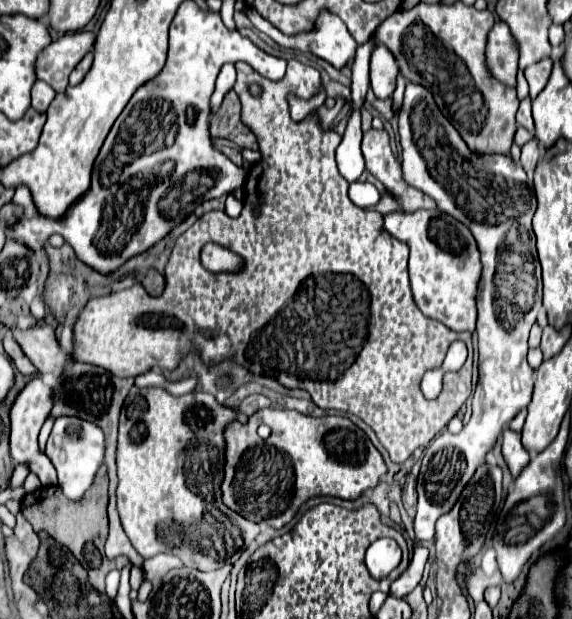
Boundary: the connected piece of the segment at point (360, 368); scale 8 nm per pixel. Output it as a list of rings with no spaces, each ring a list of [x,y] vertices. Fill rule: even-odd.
[[[288,61],[288,71],[284,75],[284,79],[280,81],[270,81],[266,77],[262,77],[258,71],[254,71],[252,67],[248,67],[246,63],[234,65],[238,71],[238,81],[234,85],[234,91],[238,93],[240,101],[242,101],[242,121],[254,131],[254,135],[258,137],[258,145],[260,145],[260,153],[262,159],[258,163],[254,163],[248,169],[246,175],[246,183],[244,183],[244,209],[240,213],[238,219],[230,219],[224,211],[210,211],[206,215],[202,215],[186,233],[182,233],[172,249],[172,255],[166,263],[164,269],[164,279],[166,279],[166,287],[162,291],[162,295],[152,297],[142,283],[136,283],[130,289],[106,295],[106,297],[98,297],[88,301],[88,305],[84,307],[84,311],[80,313],[76,325],[74,325],[74,339],[76,339],[76,347],[72,351],[74,359],[84,361],[84,363],[92,363],[98,367],[104,367],[106,371],[114,373],[116,377],[136,377],[144,371],[150,371],[152,367],[160,367],[162,371],[174,371],[178,369],[178,365],[182,363],[182,359],[188,353],[198,353],[202,363],[206,363],[208,367],[218,365],[222,361],[234,361],[242,367],[246,367],[250,373],[254,375],[268,375],[274,377],[280,385],[284,385],[286,389],[304,389],[312,395],[312,401],[320,407],[320,409],[336,409],[336,411],[344,411],[344,413],[352,413],[356,417],[362,417],[362,421],[366,425],[370,425],[374,429],[374,433],[378,435],[378,441],[384,445],[384,449],[390,453],[390,459],[408,459],[418,447],[426,447],[442,429],[446,429],[448,421],[460,411],[460,407],[466,403],[466,399],[472,393],[472,335],[470,333],[456,333],[450,331],[444,323],[428,319],[422,315],[422,311],[416,307],[412,293],[410,293],[410,283],[408,283],[408,247],[394,239],[392,235],[388,235],[388,231],[384,231],[384,215],[378,211],[366,211],[356,207],[350,197],[348,197],[348,181],[342,179],[338,175],[336,169],[336,161],[334,161],[334,151],[340,143],[340,135],[334,133],[332,129],[322,129],[320,119],[316,113],[310,113],[304,121],[296,123],[290,119],[288,113],[288,103],[286,103],[286,95],[288,93],[296,93],[302,99],[312,99],[314,95],[318,95],[320,91],[320,73],[314,67],[302,65],[300,61]],[[248,83],[260,83],[262,85],[262,97],[252,97],[248,93]],[[206,243],[218,243],[226,249],[230,249],[232,253],[240,255],[244,265],[240,267],[240,271],[224,271],[224,273],[214,273],[208,271],[202,261],[200,261],[200,251]],[[454,339],[462,339],[464,343],[468,343],[468,361],[464,363],[464,367],[460,371],[454,373],[444,373],[444,387],[440,391],[440,395],[436,399],[426,399],[422,395],[420,389],[420,381],[422,375],[430,369],[438,369],[442,367],[442,361],[446,357],[446,351],[450,347],[450,343]]]

